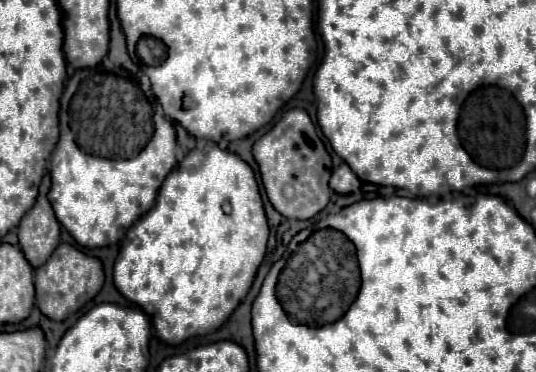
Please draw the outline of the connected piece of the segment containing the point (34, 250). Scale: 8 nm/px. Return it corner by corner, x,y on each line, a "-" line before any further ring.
45,176
43,184
39,188
37,202
21,218
19,232
17,232
21,252
33,268
39,268
59,244
59,228
61,226
59,226
59,222
53,214
53,208
47,200
47,192
49,192
49,176

